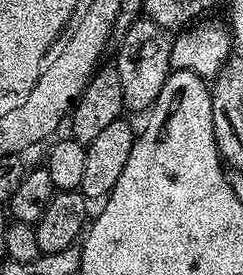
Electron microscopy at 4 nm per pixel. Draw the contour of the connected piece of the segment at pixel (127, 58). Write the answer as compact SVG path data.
M141 17L126 29L124 35L119 36L120 48L116 51L114 66L122 77L122 93L124 105L129 112L147 112L158 93L162 93L162 85L166 85L168 76L173 70L172 39L169 32L147 17Z

